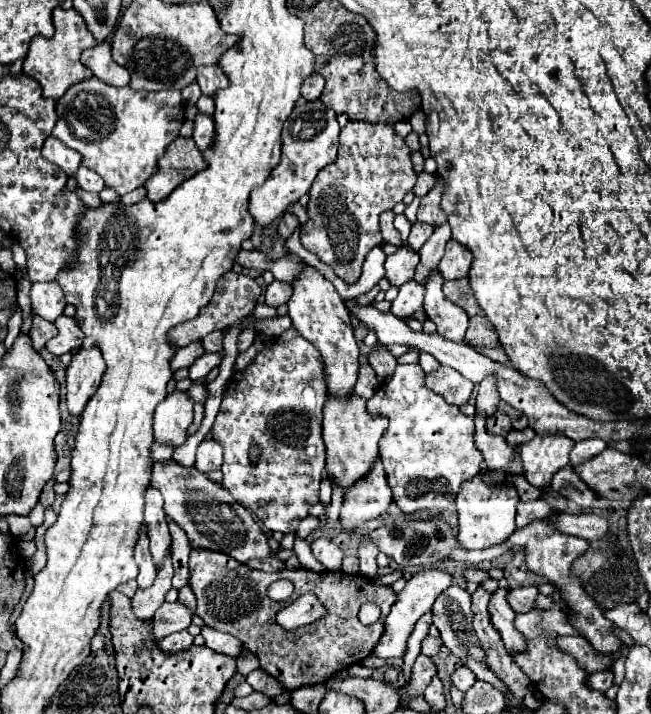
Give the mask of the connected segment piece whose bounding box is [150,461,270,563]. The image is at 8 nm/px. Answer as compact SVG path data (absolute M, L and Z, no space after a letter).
M158 461L152 467L150 485L156 487L164 497L164 511L172 521L182 527L192 547L204 547L226 553L240 563L248 559L262 559L270 555L266 533L260 529L254 515L244 509L220 483L210 481L204 473L194 467L182 467L176 461Z

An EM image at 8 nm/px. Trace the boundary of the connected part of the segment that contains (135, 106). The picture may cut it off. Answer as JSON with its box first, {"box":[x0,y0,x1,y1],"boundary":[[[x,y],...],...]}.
{"box":[52,77,184,195],"boundary":[[[90,77],[72,85],[56,101],[56,115],[58,121],[52,135],[78,151],[82,163],[96,171],[106,181],[106,187],[126,195],[146,183],[166,147],[178,137],[184,123],[184,101],[178,89],[144,93],[130,87],[112,87]]]}

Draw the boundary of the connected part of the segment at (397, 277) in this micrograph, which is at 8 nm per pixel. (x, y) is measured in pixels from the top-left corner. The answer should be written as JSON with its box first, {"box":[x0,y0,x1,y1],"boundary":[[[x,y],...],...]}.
{"box":[384,247,418,287],"boundary":[[[398,247],[396,253],[388,255],[384,261],[384,269],[386,269],[386,279],[400,287],[406,281],[414,279],[414,269],[418,265],[418,253],[408,249],[408,247]]]}

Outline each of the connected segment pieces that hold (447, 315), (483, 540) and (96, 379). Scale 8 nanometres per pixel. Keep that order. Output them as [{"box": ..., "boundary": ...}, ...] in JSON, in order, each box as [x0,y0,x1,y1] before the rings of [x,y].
[{"box":[424,273,468,341],"boundary":[[[432,273],[428,281],[424,283],[426,287],[424,311],[428,319],[436,323],[438,333],[442,337],[448,337],[452,341],[464,341],[464,333],[468,327],[468,315],[462,307],[458,307],[456,303],[444,297],[442,283],[444,279],[440,273]]]},{"box":[456,473,520,549],"boundary":[[[478,473],[476,477],[464,481],[458,497],[456,497],[456,509],[458,509],[458,539],[464,549],[486,549],[492,545],[498,545],[506,541],[516,531],[516,505],[520,497],[512,485],[492,485],[486,481],[486,473]]]},{"box":[66,347,104,417],"boundary":[[[96,347],[80,349],[66,369],[66,403],[74,417],[80,417],[88,399],[96,393],[104,373],[104,359]]]}]

